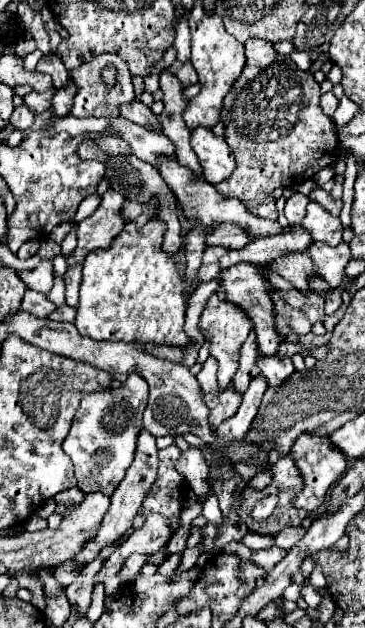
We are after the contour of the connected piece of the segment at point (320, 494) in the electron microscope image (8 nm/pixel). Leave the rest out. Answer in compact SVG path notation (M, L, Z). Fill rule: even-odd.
M302 433L302 437L298 437L298 441L292 447L296 465L300 469L300 473L304 475L304 489L298 493L294 505L298 509L306 509L306 511L316 511L326 497L326 491L330 489L330 485L334 481L338 481L342 477L342 473L346 471L348 459L344 453L338 453L332 445L330 445L330 437L320 437L320 435L312 435L312 433Z

